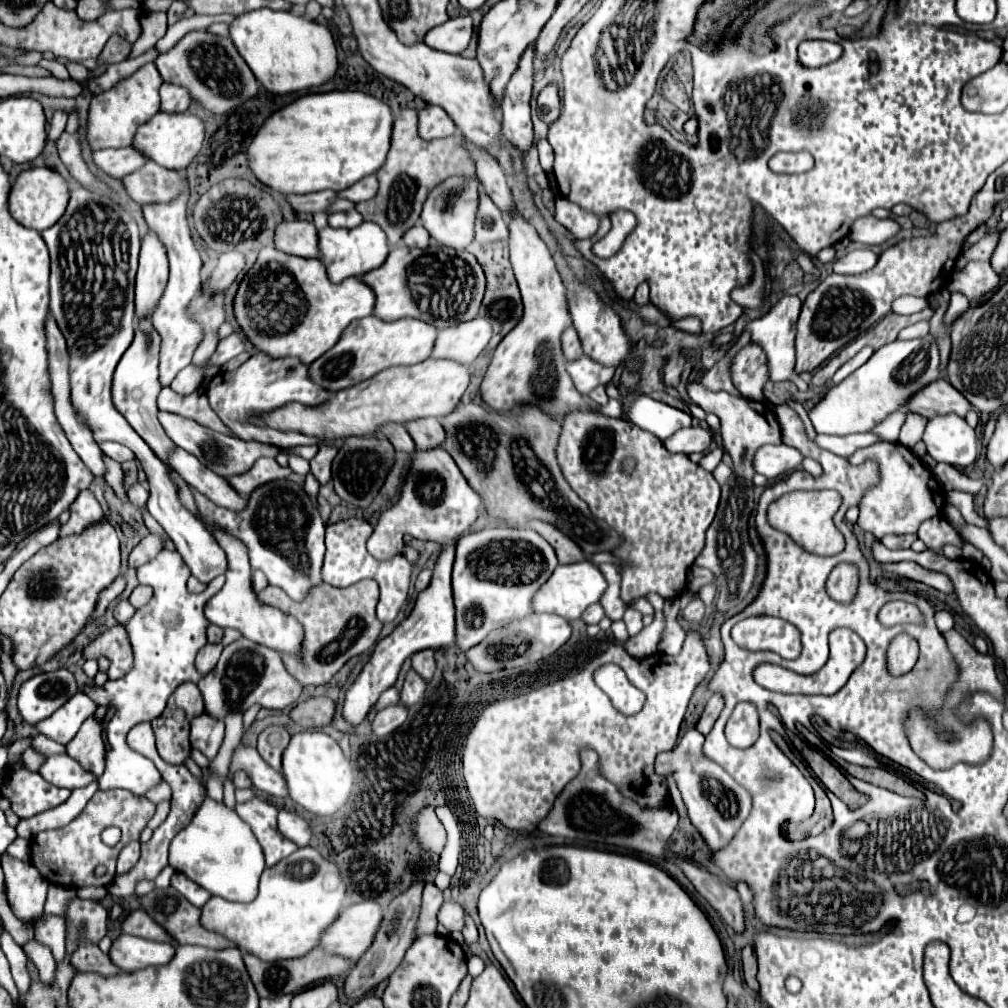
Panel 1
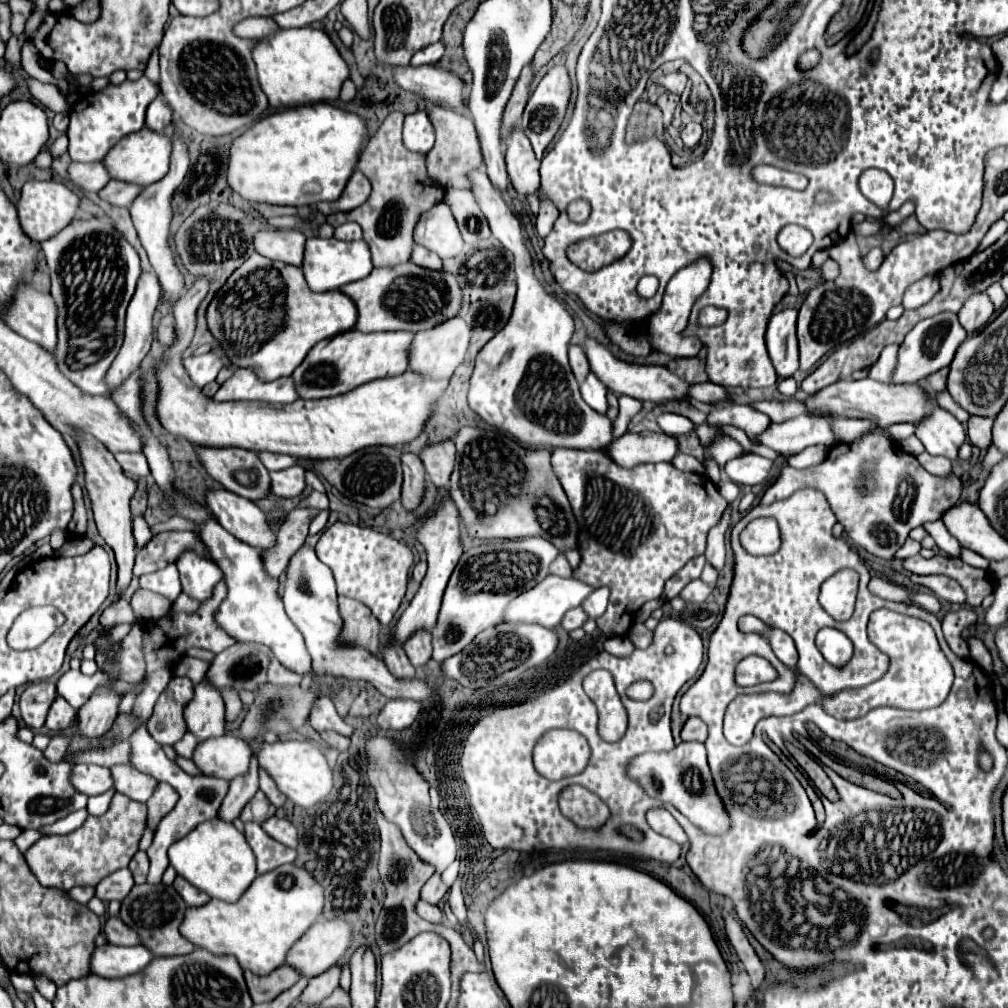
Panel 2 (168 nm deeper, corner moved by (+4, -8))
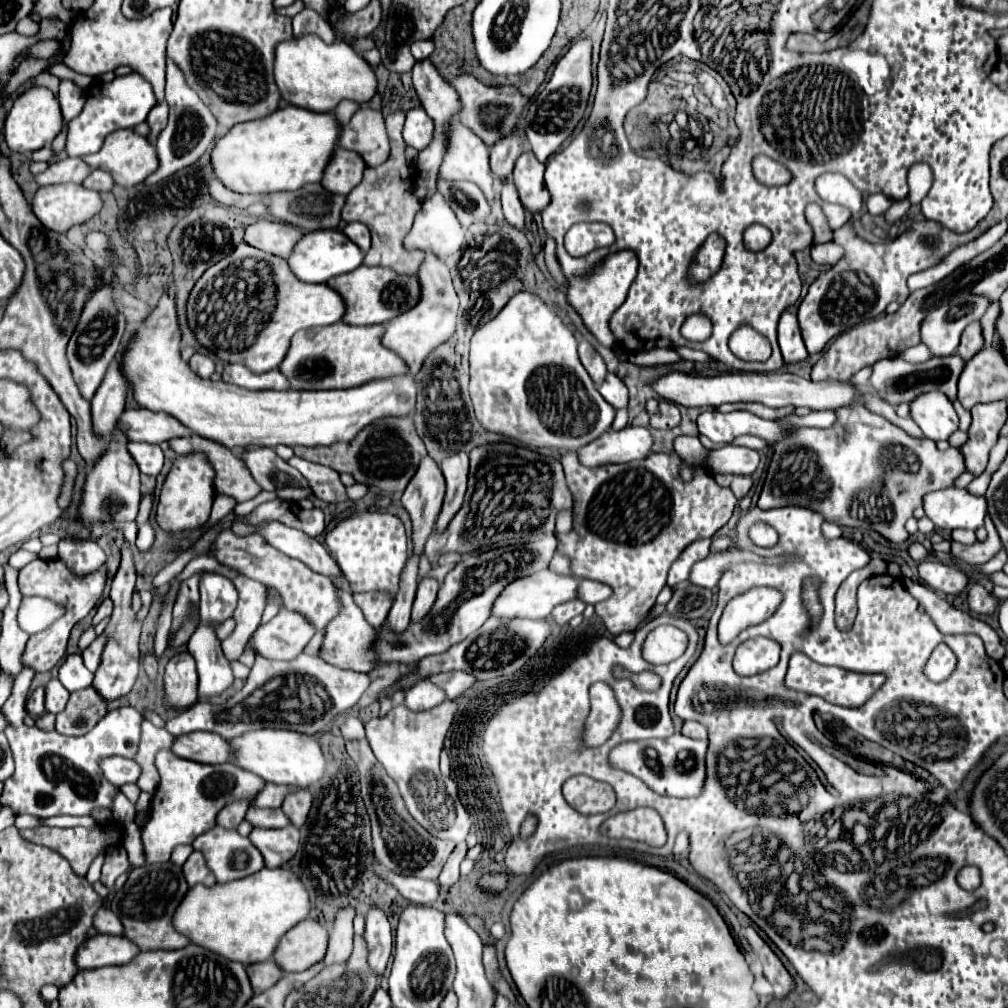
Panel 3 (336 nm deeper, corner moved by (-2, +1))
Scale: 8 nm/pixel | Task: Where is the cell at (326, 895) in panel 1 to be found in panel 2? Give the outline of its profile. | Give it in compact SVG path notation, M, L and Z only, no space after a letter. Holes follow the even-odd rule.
M283 865L265 875L257 875L237 903L211 899L205 907L189 907L189 911L185 911L185 923L181 923L181 935L195 943L195 947L201 947L213 955L233 955L241 969L249 969L255 975L267 975L285 963L287 951L317 921L323 911L323 903L325 893L321 885L303 867Z

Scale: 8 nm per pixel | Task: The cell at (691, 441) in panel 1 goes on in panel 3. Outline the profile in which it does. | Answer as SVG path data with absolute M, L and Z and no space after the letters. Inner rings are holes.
M627 426L619 432L607 430L607 434L599 436L595 442L579 448L579 458L583 458L585 466L601 466L603 462L631 462L643 460L653 452L655 438L649 428L643 426Z

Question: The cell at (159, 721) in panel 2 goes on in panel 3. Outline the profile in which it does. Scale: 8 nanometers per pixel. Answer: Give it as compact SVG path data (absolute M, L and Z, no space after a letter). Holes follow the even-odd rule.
M189 652L175 654L167 668L163 678L163 690L165 690L165 708L187 708L197 702L197 670L195 660Z

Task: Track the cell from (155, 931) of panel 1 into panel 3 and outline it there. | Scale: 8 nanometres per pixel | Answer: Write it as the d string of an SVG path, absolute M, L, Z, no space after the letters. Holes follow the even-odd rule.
M101 908L99 914L95 916L95 928L101 932L101 934L123 934L123 924L121 920L107 908Z

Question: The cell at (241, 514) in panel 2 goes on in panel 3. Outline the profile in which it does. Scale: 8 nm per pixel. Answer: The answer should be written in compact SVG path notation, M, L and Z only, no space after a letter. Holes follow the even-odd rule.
M261 522L261 524L255 524L255 528L259 536L263 536L279 552L301 560L311 570L323 576L339 576L339 568L335 566L335 560L331 558L327 548L321 546L315 538L295 528L289 528L281 522Z

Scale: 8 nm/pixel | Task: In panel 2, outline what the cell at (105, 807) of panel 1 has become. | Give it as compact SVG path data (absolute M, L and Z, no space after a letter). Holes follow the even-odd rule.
M115 793L111 807L105 815L101 817L89 815L83 827L69 835L41 837L25 851L25 861L37 875L39 883L45 887L69 891L77 885L97 885L109 873L129 865L131 857L139 849L139 839L143 835L145 821L147 821L145 803Z

